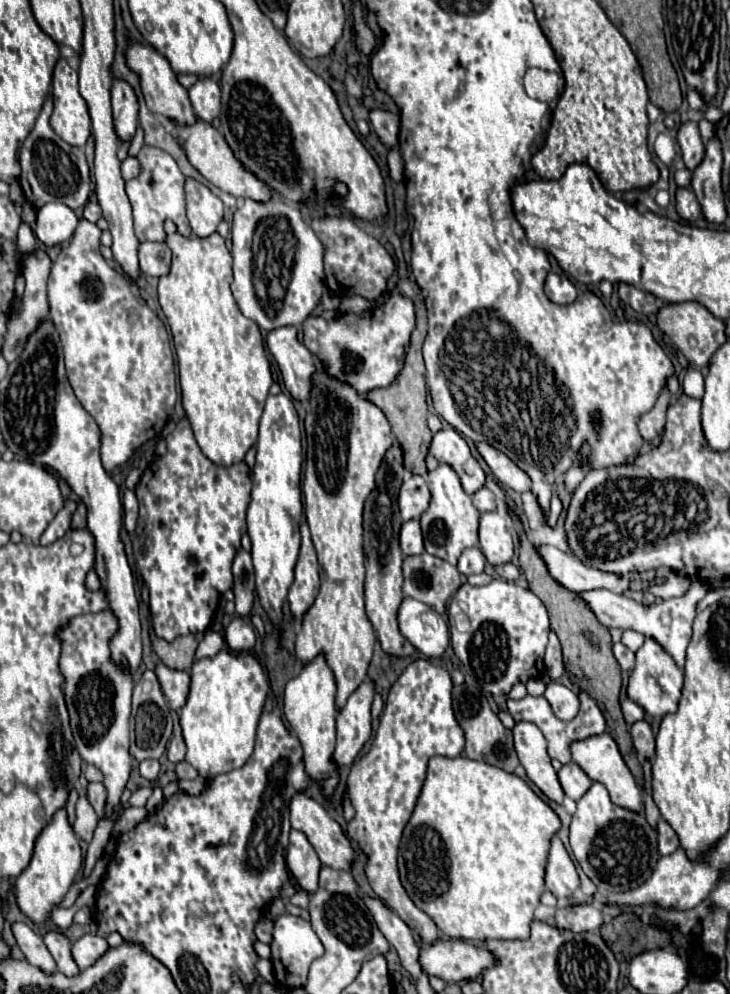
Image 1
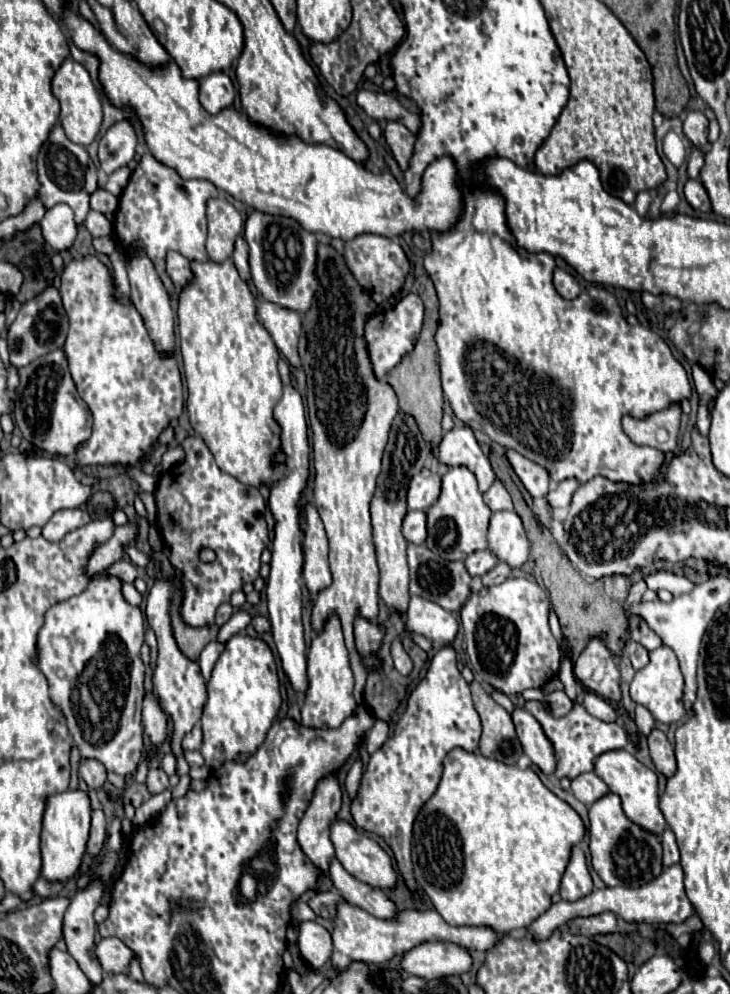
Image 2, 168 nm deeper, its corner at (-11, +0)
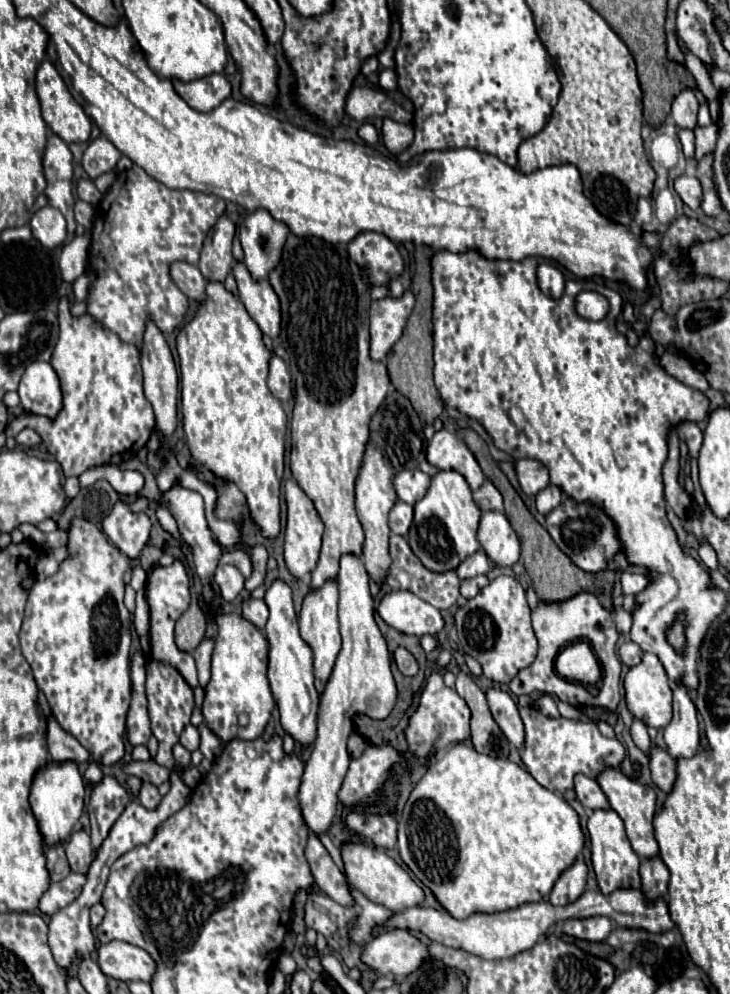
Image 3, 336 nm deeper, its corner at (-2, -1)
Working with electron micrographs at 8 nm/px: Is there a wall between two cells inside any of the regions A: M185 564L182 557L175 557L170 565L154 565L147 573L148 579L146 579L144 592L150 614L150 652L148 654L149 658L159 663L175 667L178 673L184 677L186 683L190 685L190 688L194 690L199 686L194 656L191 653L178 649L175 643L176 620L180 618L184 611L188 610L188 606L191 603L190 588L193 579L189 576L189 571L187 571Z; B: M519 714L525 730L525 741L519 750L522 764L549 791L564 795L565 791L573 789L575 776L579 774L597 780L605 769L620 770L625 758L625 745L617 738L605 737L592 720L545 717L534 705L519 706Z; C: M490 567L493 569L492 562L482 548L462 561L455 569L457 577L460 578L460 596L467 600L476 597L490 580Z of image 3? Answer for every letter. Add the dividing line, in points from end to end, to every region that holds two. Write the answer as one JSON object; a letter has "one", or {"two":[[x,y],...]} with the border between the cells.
{"A":"one","B":"one","C":{"two":[[488,575],[480,574],[460,580]]}}

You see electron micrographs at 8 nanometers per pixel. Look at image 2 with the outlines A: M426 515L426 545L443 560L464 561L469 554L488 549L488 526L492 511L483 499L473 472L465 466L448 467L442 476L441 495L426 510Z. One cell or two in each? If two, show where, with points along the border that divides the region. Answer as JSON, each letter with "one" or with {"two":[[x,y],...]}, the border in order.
{"A":"one"}

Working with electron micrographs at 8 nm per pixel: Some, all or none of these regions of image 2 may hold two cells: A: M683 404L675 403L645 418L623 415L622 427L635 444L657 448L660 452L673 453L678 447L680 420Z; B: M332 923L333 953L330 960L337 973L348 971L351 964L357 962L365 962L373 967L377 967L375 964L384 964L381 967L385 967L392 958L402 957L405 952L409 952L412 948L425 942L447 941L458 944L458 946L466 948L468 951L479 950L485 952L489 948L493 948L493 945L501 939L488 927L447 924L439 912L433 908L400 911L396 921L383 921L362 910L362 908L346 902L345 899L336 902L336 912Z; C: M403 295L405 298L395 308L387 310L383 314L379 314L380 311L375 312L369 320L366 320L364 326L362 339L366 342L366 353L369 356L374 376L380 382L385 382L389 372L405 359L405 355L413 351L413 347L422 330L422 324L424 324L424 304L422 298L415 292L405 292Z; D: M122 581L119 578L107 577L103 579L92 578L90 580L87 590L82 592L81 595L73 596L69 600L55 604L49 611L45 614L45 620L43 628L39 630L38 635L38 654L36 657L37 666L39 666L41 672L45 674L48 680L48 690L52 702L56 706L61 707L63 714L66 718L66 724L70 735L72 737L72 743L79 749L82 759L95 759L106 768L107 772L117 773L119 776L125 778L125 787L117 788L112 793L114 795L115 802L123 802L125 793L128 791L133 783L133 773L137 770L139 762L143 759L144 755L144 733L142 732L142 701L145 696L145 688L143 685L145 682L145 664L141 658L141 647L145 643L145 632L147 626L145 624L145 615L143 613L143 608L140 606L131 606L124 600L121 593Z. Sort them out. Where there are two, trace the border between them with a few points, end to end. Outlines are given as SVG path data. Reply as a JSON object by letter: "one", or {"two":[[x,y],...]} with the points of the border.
{"A":"one","B":"one","C":"one","D":"one"}

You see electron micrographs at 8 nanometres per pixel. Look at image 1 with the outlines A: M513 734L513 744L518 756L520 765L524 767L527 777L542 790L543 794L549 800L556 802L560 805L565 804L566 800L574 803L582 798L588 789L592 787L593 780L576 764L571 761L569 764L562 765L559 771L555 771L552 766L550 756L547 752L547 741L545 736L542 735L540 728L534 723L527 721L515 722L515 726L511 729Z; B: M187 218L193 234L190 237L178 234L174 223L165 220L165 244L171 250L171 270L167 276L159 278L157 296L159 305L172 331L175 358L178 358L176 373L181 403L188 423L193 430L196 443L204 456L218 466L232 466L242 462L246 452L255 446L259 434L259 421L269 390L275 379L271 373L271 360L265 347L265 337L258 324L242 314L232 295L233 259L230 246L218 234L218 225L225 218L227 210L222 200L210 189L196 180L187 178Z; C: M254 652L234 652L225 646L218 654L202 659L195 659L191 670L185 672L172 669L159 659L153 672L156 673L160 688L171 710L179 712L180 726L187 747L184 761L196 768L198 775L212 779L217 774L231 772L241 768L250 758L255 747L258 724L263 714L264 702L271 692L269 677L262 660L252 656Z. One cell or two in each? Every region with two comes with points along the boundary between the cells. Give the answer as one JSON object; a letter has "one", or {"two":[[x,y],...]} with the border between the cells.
{"A":{"two":[[557,771],[557,779],[566,799]]},"B":{"two":[[193,232],[199,237],[205,237],[216,232]]},"C":{"two":[[189,672],[190,682],[187,698],[185,704],[178,711]]}}

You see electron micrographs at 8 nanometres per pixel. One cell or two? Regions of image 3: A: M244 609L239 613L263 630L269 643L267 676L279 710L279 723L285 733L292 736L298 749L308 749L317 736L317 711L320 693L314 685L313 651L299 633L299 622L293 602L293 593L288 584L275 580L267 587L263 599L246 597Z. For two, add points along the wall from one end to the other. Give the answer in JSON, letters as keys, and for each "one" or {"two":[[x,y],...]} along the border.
{"A":{"two":[[263,597],[268,609],[263,630]]}}

